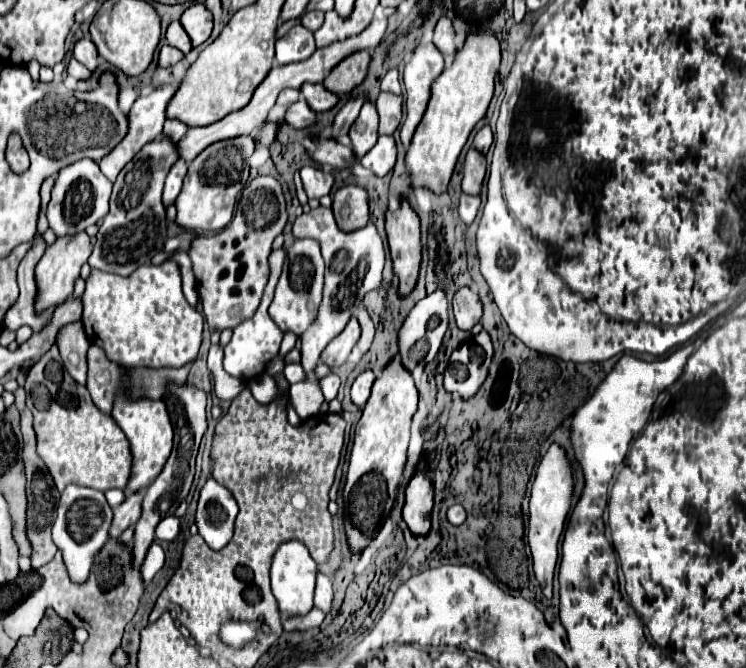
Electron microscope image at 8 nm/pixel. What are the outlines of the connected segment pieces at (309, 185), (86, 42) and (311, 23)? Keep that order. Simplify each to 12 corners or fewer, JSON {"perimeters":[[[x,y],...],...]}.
{"perimeters":[[[305,165],[301,169],[307,197],[329,195],[335,177]],[[87,37],[73,47],[73,57],[89,71],[97,69],[95,43]],[[309,11],[301,23],[307,29],[317,31],[323,25],[321,11]]]}

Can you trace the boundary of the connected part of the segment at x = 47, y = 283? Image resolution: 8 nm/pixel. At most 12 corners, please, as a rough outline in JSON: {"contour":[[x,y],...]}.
{"contour":[[85,231],[57,237],[35,269],[37,311],[73,293],[91,255]]}

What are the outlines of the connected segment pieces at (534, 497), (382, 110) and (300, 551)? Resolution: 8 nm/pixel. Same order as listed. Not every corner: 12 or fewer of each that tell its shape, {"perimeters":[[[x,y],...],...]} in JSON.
{"perimeters":[[[559,443],[539,461],[529,501],[533,571],[553,597],[557,545],[575,491]],[[377,97],[379,135],[393,135],[401,121],[403,97]],[[301,541],[281,543],[271,589],[287,615],[311,611],[317,565]]]}

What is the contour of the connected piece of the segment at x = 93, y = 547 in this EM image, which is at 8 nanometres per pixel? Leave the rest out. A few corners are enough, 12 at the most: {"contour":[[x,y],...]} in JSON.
{"contour":[[67,485],[53,543],[69,579],[85,583],[109,539],[111,507],[97,489]]}

